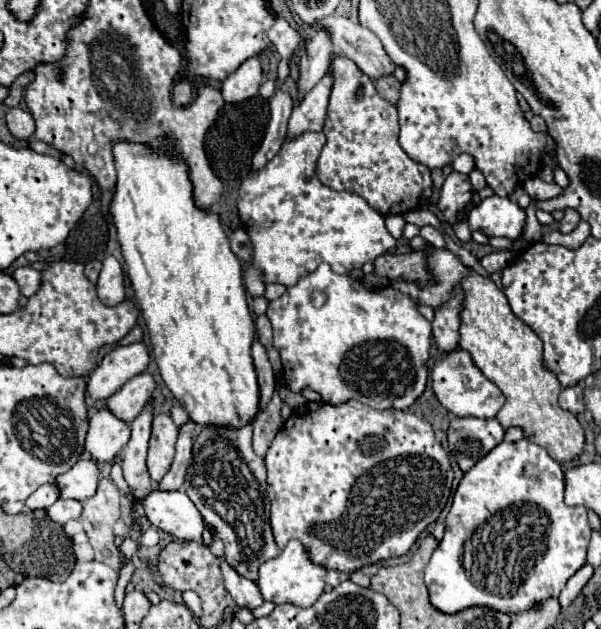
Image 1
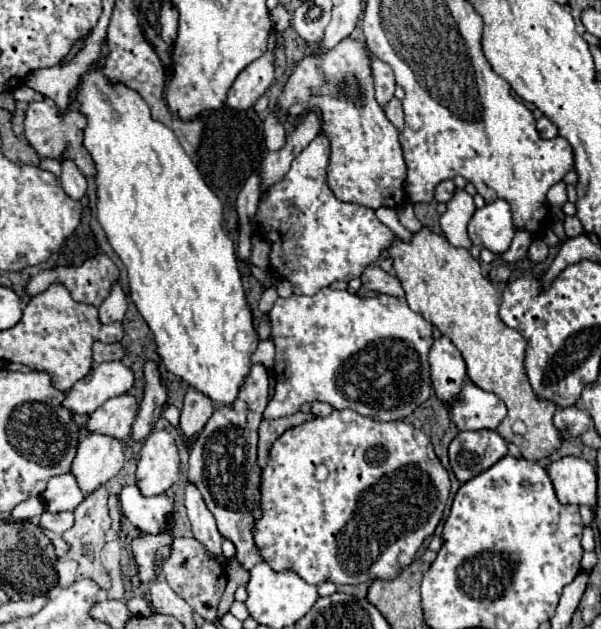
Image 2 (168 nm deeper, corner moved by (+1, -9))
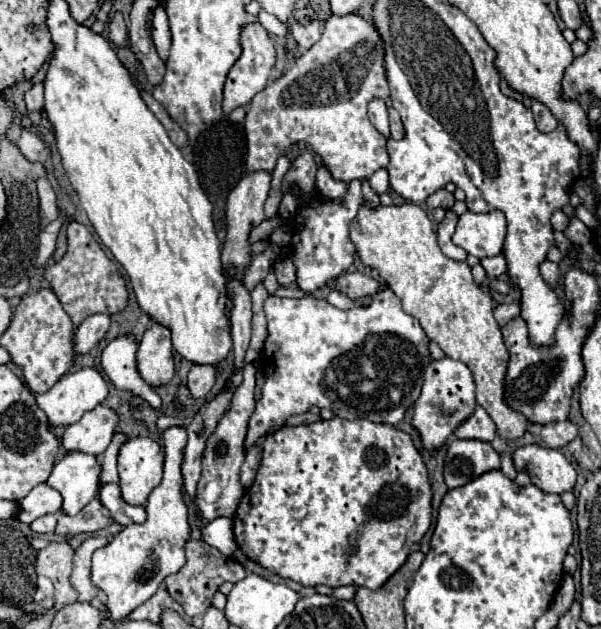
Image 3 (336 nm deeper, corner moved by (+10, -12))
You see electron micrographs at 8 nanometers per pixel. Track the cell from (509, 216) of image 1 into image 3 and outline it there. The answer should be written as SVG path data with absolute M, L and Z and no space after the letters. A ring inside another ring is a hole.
M464 212L458 218L456 232L452 236L454 244L464 248L476 258L496 256L502 252L506 238L506 218L502 212L474 214Z

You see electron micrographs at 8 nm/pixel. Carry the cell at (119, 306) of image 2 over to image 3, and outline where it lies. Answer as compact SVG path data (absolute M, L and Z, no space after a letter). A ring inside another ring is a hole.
M106 314L88 316L74 332L74 352L88 354L98 342L104 340L108 328L110 328L110 316Z

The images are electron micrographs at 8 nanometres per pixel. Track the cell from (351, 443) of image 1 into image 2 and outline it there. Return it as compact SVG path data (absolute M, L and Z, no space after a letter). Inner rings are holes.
M351 409L333 411L329 417L315 417L311 421L305 421L305 423L285 431L273 443L273 447L269 451L267 467L261 473L263 517L257 521L257 527L255 527L255 545L259 547L263 559L273 569L277 569L277 571L293 569L303 581L307 581L311 585L319 585L323 581L333 581L335 585L345 585L345 583L357 585L357 583L371 583L375 579L393 579L393 577L399 575L399 571L403 567L407 567L413 561L417 549L437 529L437 525L443 517L447 499L449 499L449 487L451 487L449 473L441 465L441 461L437 459L437 455L433 451L433 445L431 445L431 439L423 431L415 429L411 423L405 423L405 421L387 421L387 423L385 421L375 421L375 419L359 415L357 411L351 411ZM317 465L325 465L329 469L329 475L327 475L325 481L317 481L317 477L315 477ZM375 541L379 545L379 553L373 553Z

